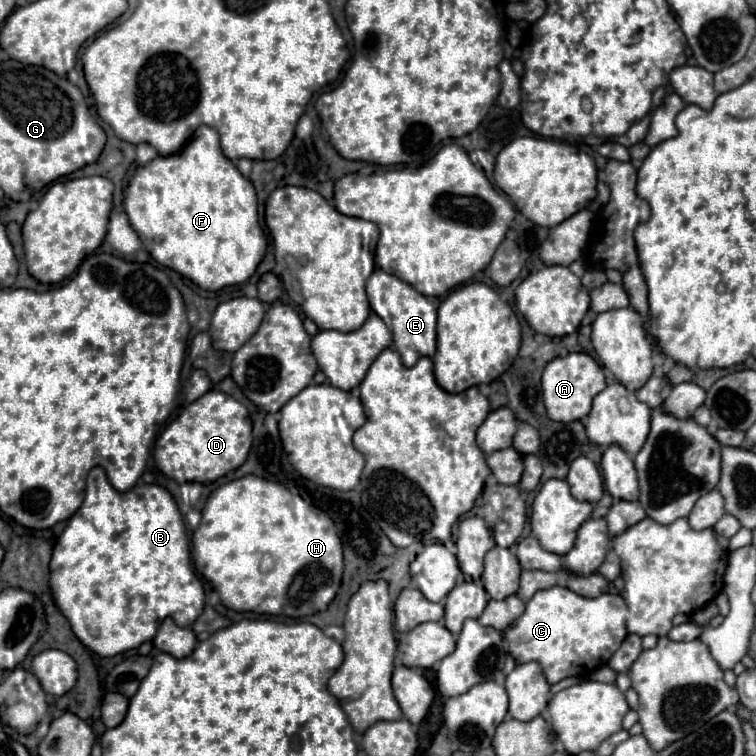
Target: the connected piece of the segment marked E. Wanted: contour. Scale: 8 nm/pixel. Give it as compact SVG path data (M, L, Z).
M380 268L374 270L374 274L368 278L366 294L368 294L372 312L378 314L390 328L393 338L391 347L402 356L404 366L414 366L420 358L434 356L436 352L436 308L426 296L418 294L412 286L408 286L406 282L400 282L400 278Z

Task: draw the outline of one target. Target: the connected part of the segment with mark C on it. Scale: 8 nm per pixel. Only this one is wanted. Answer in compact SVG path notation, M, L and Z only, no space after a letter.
M552 586L548 590L540 590L532 596L532 600L526 604L526 612L504 632L504 638L508 640L510 654L516 662L540 662L544 676L550 684L560 682L568 676L586 676L588 672L596 670L598 666L604 666L610 656L620 648L620 644L626 638L626 602L622 596L614 594L602 594L600 598L584 598L572 592L570 588Z

